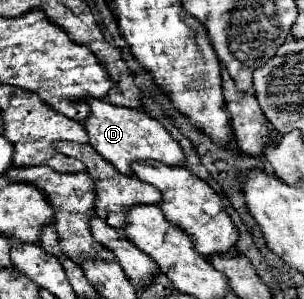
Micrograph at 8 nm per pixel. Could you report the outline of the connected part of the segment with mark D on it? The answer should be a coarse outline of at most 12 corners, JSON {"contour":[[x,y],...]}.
{"contour":[[86,103],[90,145],[122,175],[134,161],[182,165],[180,145],[144,111]]}

